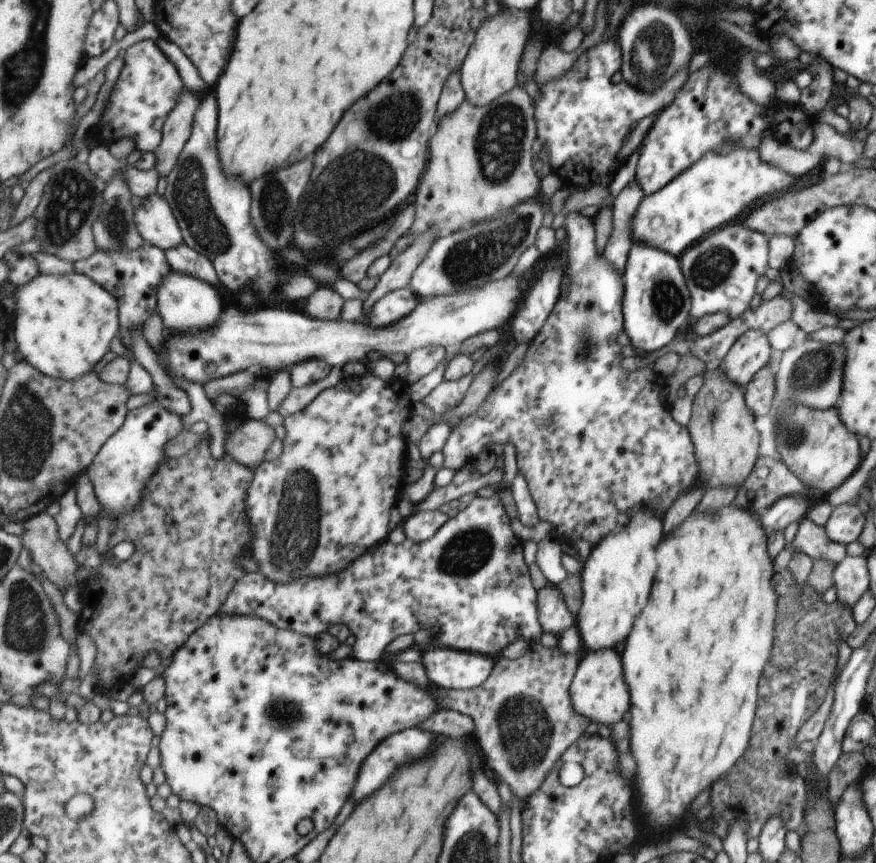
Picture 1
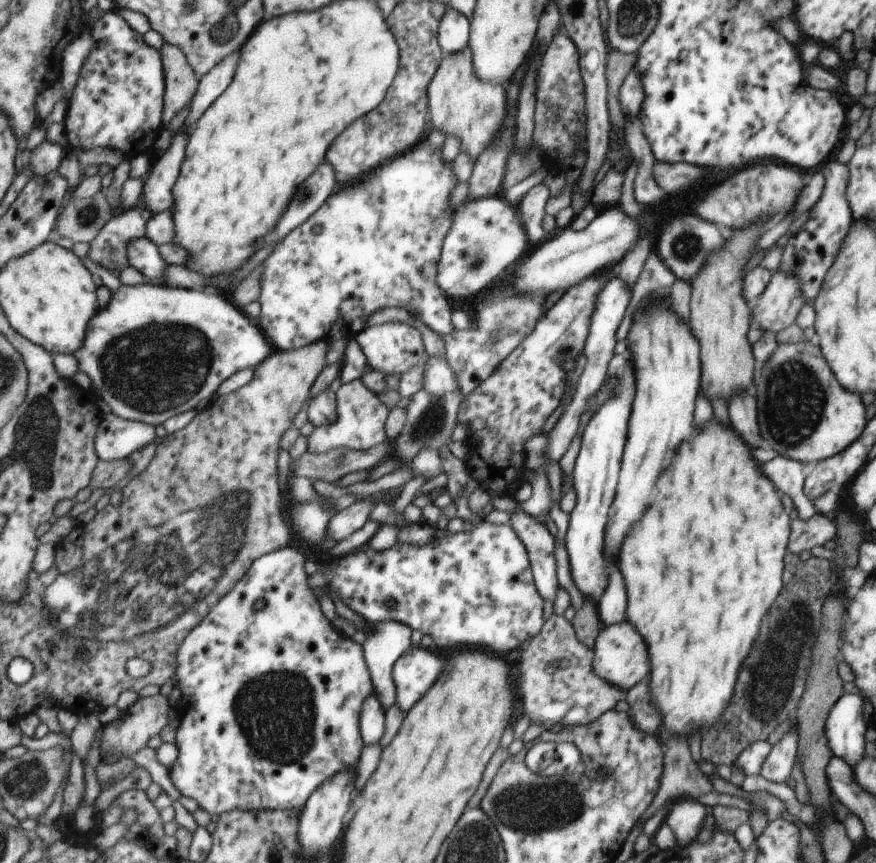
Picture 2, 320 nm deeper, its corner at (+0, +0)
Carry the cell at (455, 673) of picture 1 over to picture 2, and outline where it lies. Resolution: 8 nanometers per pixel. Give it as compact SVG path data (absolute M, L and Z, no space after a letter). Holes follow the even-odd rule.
M413 648L407 656L401 656L395 664L395 684L397 684L397 706L405 712L415 706L419 696L435 682L439 676L441 662L421 648Z

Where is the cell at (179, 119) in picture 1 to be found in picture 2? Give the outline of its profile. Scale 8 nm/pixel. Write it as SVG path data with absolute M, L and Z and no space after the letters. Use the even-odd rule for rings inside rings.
M163 42L160 52L166 69L165 107L162 116L166 126L179 110L192 104L198 91L200 76L182 48Z

